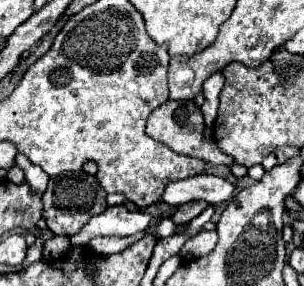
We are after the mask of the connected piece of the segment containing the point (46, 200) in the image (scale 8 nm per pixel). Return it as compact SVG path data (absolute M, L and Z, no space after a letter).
M85 171L61 173L49 179L49 187L43 193L43 217L47 219L47 227L55 235L75 235L93 215L105 211L107 193L101 189L99 181Z

